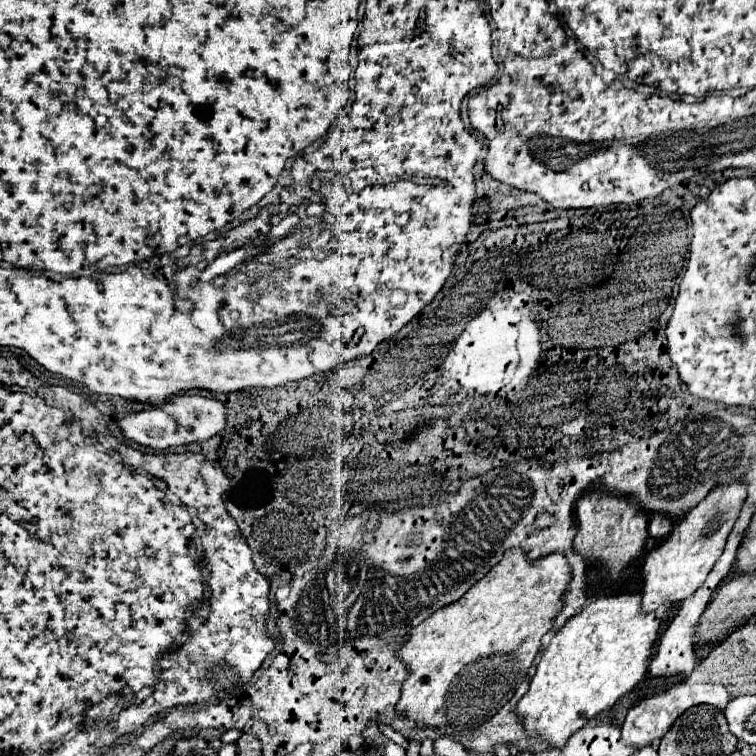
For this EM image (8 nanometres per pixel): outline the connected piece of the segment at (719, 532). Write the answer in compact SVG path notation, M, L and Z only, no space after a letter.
M731 482L729 486L715 488L679 524L673 526L669 538L645 558L641 610L653 612L663 604L681 602L705 582L707 574L725 548L727 536L739 516L739 508L745 496L747 490L741 482Z

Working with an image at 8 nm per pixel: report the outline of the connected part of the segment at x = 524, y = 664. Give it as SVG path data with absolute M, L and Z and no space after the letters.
M519 548L505 552L503 560L477 584L473 584L459 600L433 612L425 622L413 628L401 648L395 650L395 656L409 670L395 712L415 724L437 728L443 736L453 738L469 734L485 724L499 708L503 708L523 682L523 676L527 676L527 668L537 656L541 638L551 630L551 622L561 608L561 596L569 580L571 570L563 554L549 554L537 562L529 562L527 554Z

